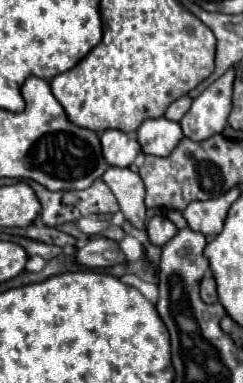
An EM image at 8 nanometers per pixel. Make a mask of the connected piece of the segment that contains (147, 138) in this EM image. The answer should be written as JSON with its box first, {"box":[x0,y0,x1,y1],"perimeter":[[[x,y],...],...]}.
{"box":[137,118,183,156],"perimeter":[[[167,118],[145,120],[137,130],[137,140],[143,154],[169,156],[183,138],[181,126]]]}

